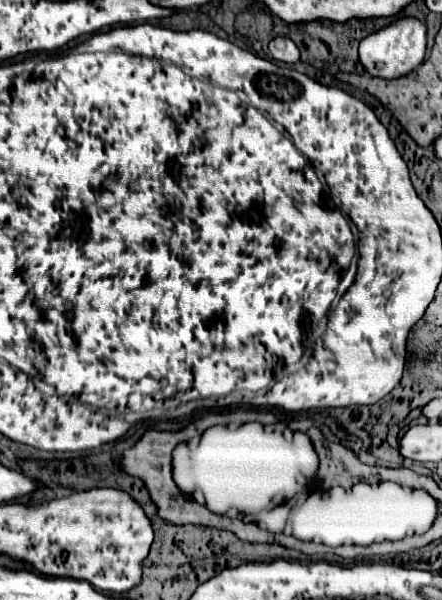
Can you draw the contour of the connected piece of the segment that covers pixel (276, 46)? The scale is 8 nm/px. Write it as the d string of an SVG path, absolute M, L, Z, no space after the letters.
M275 37L269 43L269 51L271 51L273 59L285 61L285 63L299 61L299 49L297 49L297 45L291 39L287 39L287 37Z

